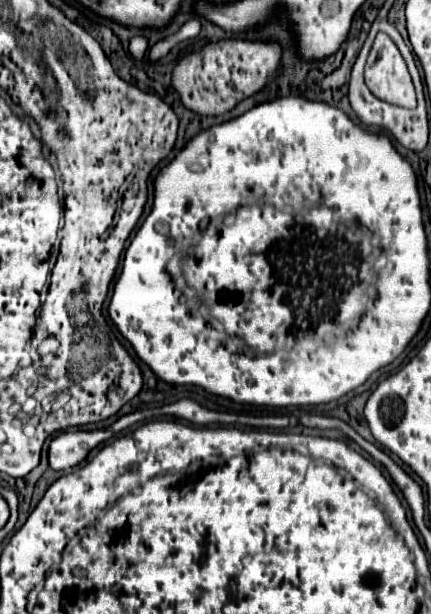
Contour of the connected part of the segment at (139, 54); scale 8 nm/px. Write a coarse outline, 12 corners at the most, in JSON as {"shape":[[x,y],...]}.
{"shape":[[135,35],[129,44],[129,53],[143,59],[148,49],[148,39]]}

